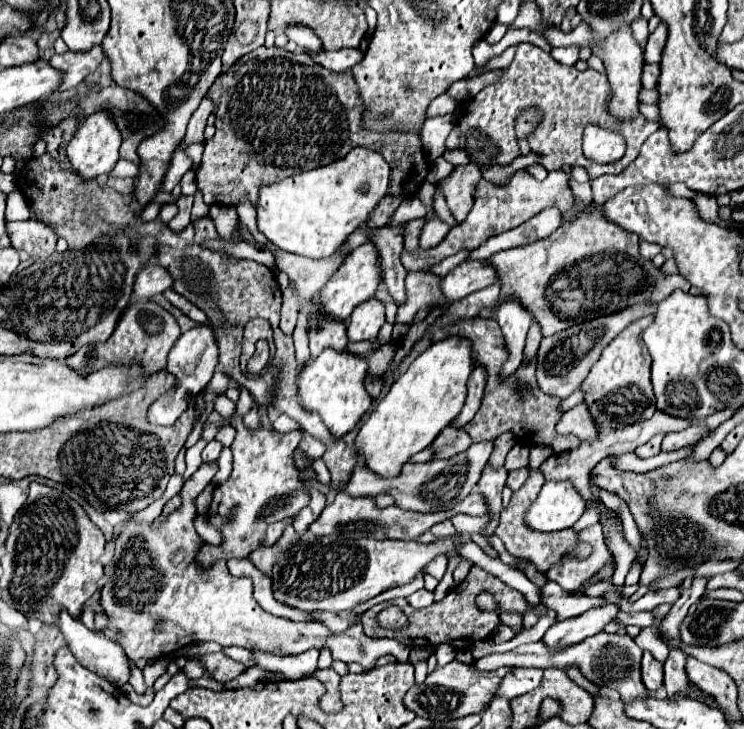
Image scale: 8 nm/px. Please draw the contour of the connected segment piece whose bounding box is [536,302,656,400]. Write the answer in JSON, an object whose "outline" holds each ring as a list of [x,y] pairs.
{"outline":[[[638,302],[638,304],[630,306],[630,308],[620,310],[620,312],[614,312],[614,314],[608,314],[608,316],[600,316],[600,318],[594,318],[594,320],[588,320],[588,322],[582,322],[582,324],[576,324],[576,326],[570,326],[564,332],[558,332],[556,336],[542,338],[542,344],[540,344],[540,350],[538,350],[538,370],[536,370],[538,386],[542,388],[542,392],[550,394],[550,396],[558,396],[562,400],[568,398],[570,394],[580,388],[584,378],[588,376],[592,364],[600,358],[602,350],[632,320],[638,320],[640,316],[652,314],[654,310],[656,310],[656,304]]]}

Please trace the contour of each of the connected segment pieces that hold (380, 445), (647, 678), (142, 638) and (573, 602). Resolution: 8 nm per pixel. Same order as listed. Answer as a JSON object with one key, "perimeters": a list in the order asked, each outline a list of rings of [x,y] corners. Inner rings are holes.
{"perimeters":[[[[448,336],[424,350],[392,384],[386,398],[360,428],[356,448],[364,456],[366,466],[380,476],[396,476],[412,454],[430,446],[440,430],[462,412],[472,370],[474,356],[468,338]]],[[[644,652],[642,658],[642,680],[644,686],[654,692],[662,686],[662,676],[664,676],[664,664],[660,664],[660,660],[656,660],[650,652]]],[[[217,462],[202,464],[200,468],[191,476],[190,480],[182,488],[182,506],[180,510],[172,512],[160,530],[150,530],[148,524],[128,524],[126,530],[118,536],[114,542],[114,556],[110,564],[104,566],[104,578],[102,578],[102,606],[108,614],[108,628],[106,634],[116,640],[114,630],[122,632],[122,648],[132,658],[134,662],[140,658],[146,660],[158,660],[162,654],[172,654],[192,642],[218,642],[222,646],[242,646],[246,650],[266,650],[274,654],[300,654],[312,646],[322,648],[328,646],[332,650],[334,660],[342,662],[358,662],[366,672],[376,666],[376,660],[384,654],[396,654],[400,662],[408,662],[408,652],[410,646],[398,642],[398,640],[374,640],[364,634],[360,616],[354,616],[354,624],[346,628],[340,634],[332,634],[324,624],[320,622],[292,622],[286,618],[278,618],[268,614],[253,596],[253,583],[248,578],[236,578],[228,572],[226,562],[220,560],[216,562],[210,570],[200,570],[194,564],[194,556],[198,548],[202,546],[202,538],[194,530],[194,498],[210,484],[212,478],[218,471]],[[162,618],[162,628],[160,632],[154,632],[154,620]]],[[[548,580],[540,588],[540,600],[542,600],[542,604],[546,604],[548,608],[558,612],[558,620],[580,616],[582,612],[586,612],[594,606],[606,604],[604,598],[592,598],[592,596],[580,596],[578,598],[576,594],[568,594],[552,580]]]]}

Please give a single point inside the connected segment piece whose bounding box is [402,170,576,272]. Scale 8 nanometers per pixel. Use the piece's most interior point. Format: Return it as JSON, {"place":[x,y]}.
{"place":[497,208]}

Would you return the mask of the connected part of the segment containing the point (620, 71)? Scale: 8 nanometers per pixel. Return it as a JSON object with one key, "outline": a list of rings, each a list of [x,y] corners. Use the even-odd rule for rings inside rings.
{"outline":[[[622,28],[620,32],[608,36],[602,40],[602,48],[594,52],[604,60],[608,84],[610,84],[610,98],[608,98],[608,114],[616,120],[632,120],[632,116],[640,116],[640,76],[642,76],[642,66],[644,66],[644,56],[642,48],[638,42],[632,38],[630,28]]]}

